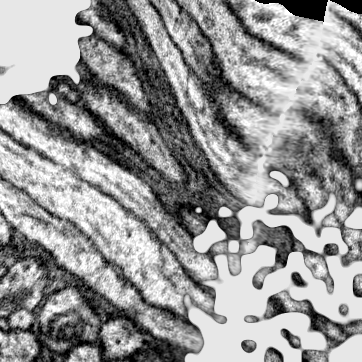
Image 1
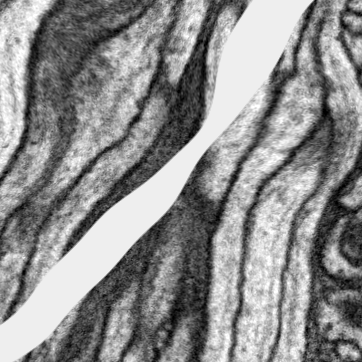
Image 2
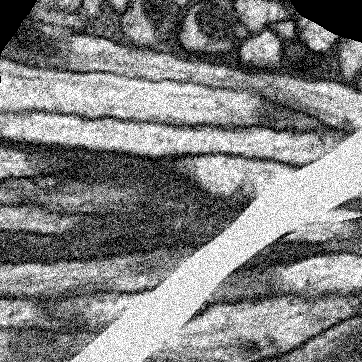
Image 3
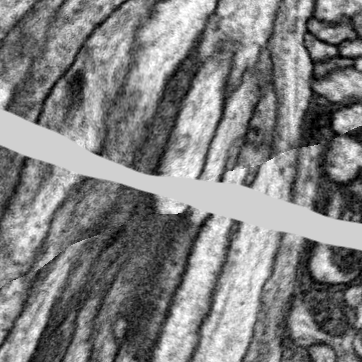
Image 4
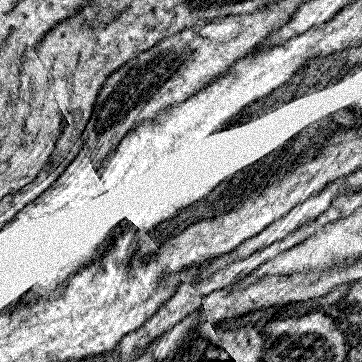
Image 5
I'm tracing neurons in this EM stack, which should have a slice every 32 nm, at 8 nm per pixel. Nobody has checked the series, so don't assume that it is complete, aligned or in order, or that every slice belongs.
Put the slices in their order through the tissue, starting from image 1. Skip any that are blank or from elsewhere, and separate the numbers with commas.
1, 2, 3, 4, 5

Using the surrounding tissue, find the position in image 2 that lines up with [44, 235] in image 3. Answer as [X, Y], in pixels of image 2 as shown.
[106, 317]

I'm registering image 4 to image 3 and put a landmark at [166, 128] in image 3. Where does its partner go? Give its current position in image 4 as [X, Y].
[224, 248]

